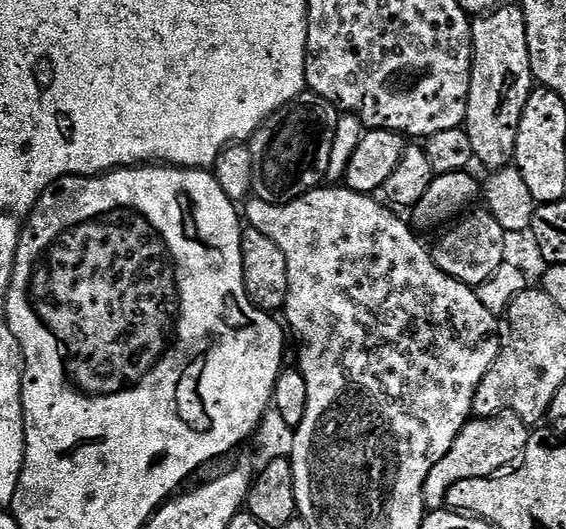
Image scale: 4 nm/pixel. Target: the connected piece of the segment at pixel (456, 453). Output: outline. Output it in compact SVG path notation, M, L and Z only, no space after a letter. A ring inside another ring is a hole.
M499 413L495 417L481 417L468 421L457 435L453 447L449 447L445 459L441 459L441 463L437 463L433 471L429 471L429 479L425 481L423 488L424 506L431 511L442 509L447 500L449 487L453 487L453 483L461 483L461 479L494 477L522 462L523 452L527 450L528 436L528 422L515 413Z

